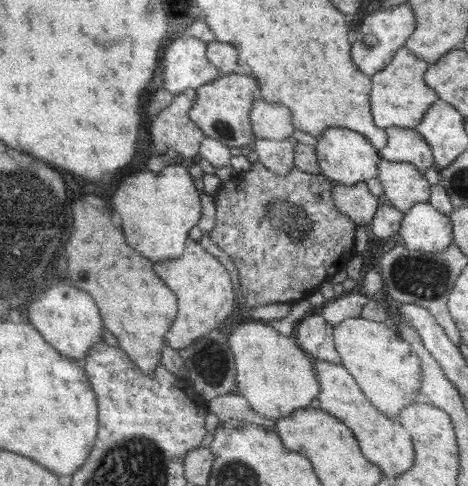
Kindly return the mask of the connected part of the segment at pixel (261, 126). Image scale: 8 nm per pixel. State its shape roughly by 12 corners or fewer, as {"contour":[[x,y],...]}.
{"contour":[[260,95],[249,118],[257,139],[288,140],[289,109]]}

